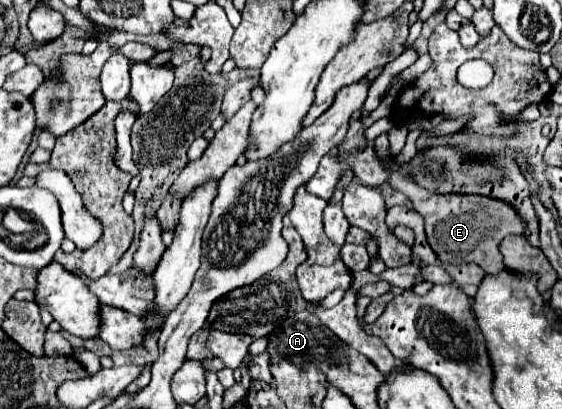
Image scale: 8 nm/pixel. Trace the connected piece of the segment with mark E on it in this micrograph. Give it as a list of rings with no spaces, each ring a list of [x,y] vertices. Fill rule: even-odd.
[[[391,175],[391,187],[405,193],[415,211],[425,219],[425,233],[431,249],[439,255],[441,261],[463,265],[463,263],[477,263],[487,273],[503,271],[503,255],[499,245],[503,237],[511,233],[523,233],[527,229],[527,221],[517,213],[513,205],[501,199],[493,199],[487,195],[463,195],[463,193],[447,193],[435,195],[425,191],[423,187],[415,185],[407,177]]]

